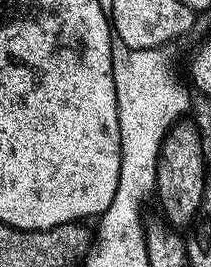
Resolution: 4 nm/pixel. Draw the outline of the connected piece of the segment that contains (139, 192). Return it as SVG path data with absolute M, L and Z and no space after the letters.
M116 36L111 40L111 64L115 80L115 100L121 133L121 167L117 198L111 200L109 214L120 216L126 223L137 222L145 201L157 189L157 161L161 147L176 127L176 122L189 110L189 94L173 82L165 71L169 58L164 49L136 50L127 48Z

